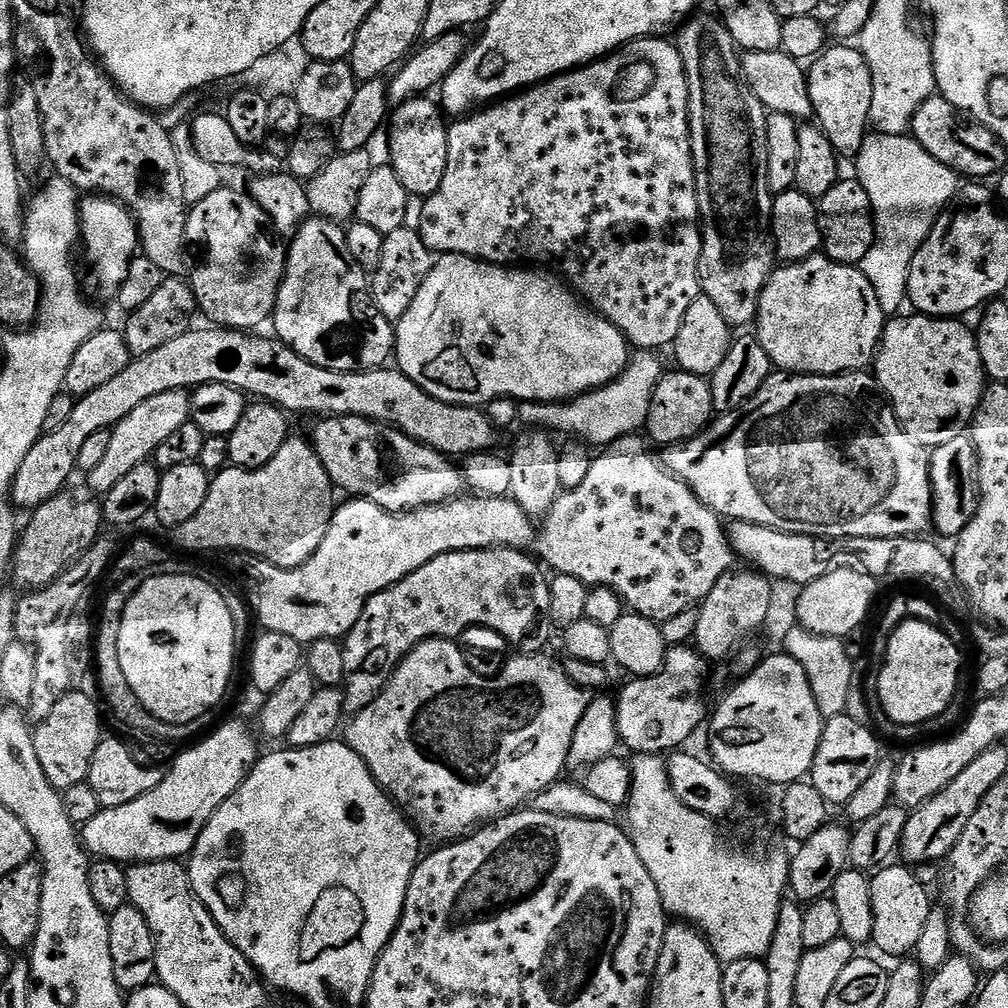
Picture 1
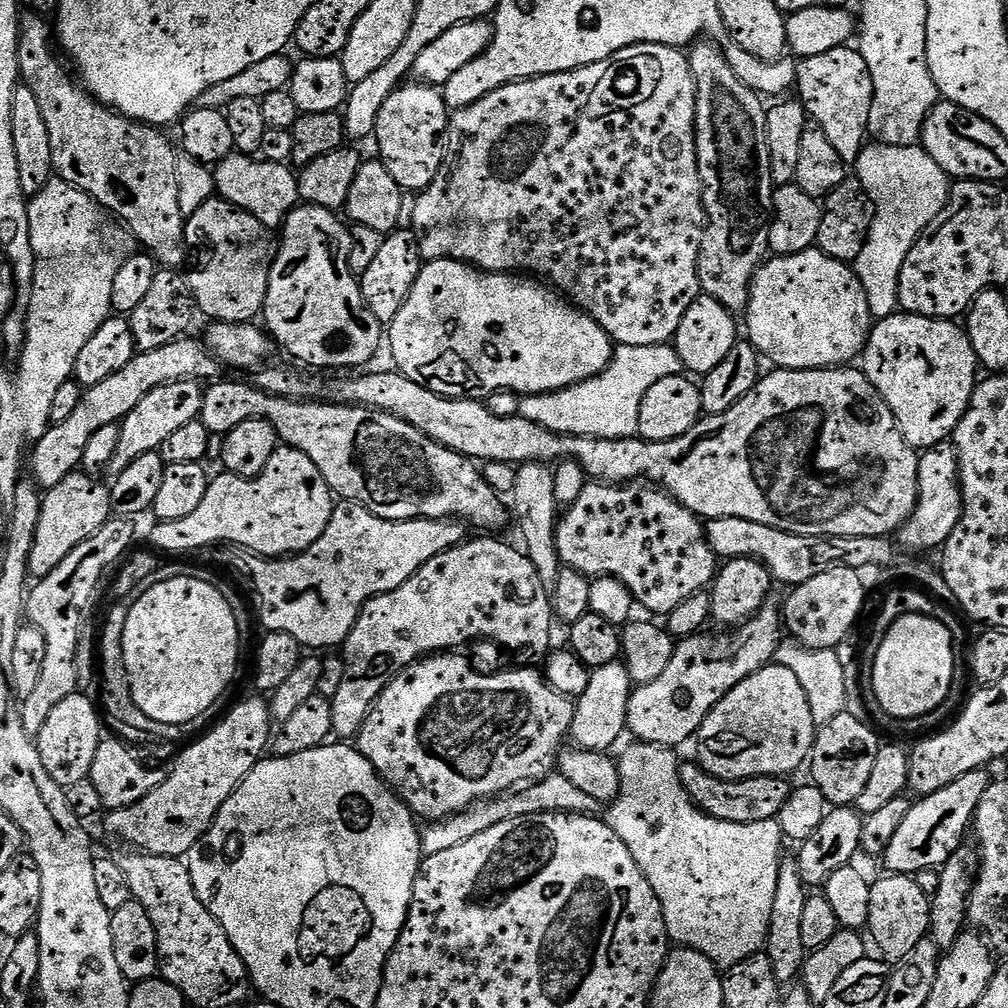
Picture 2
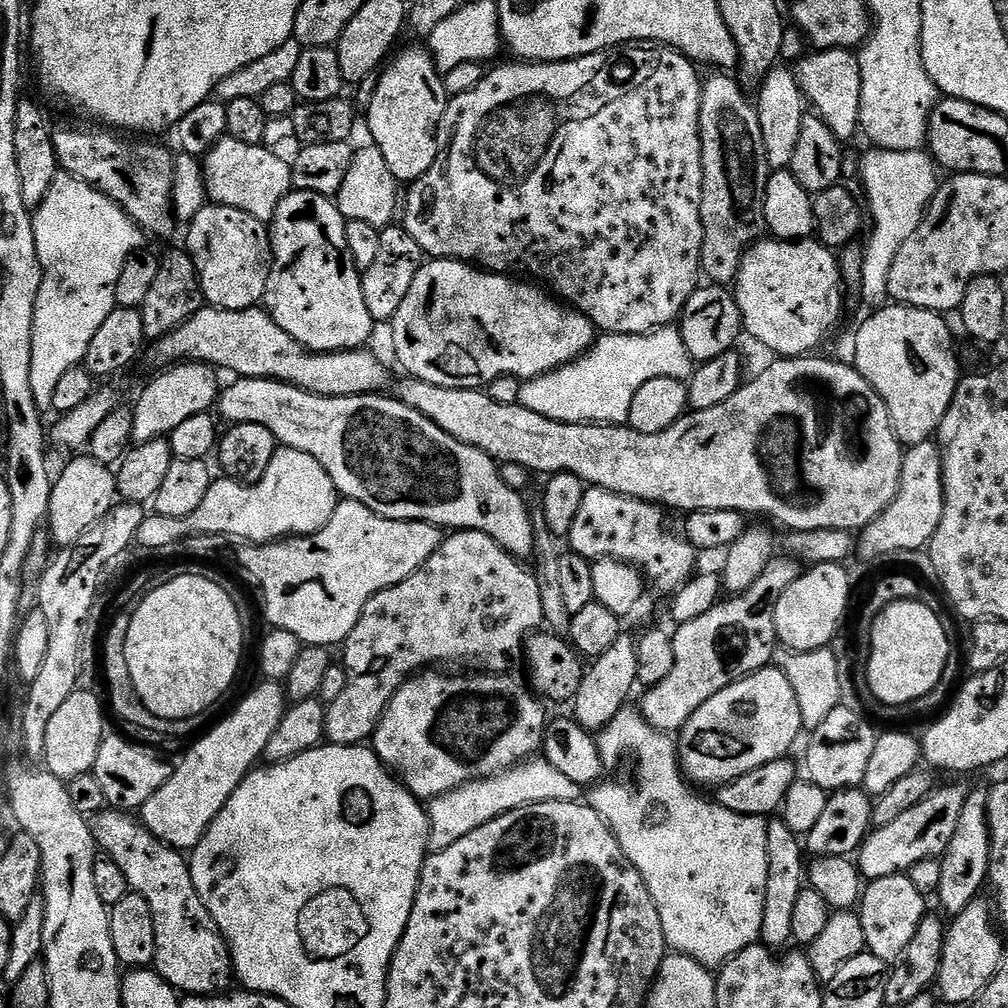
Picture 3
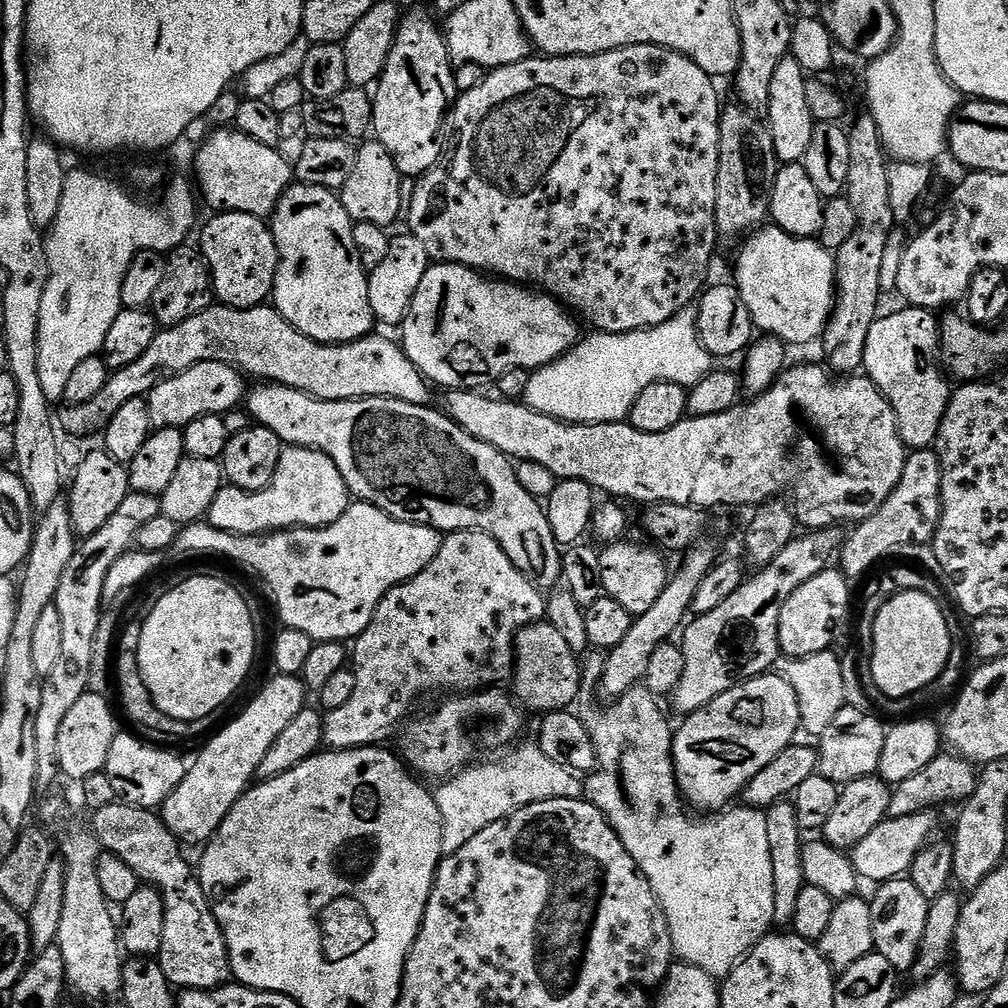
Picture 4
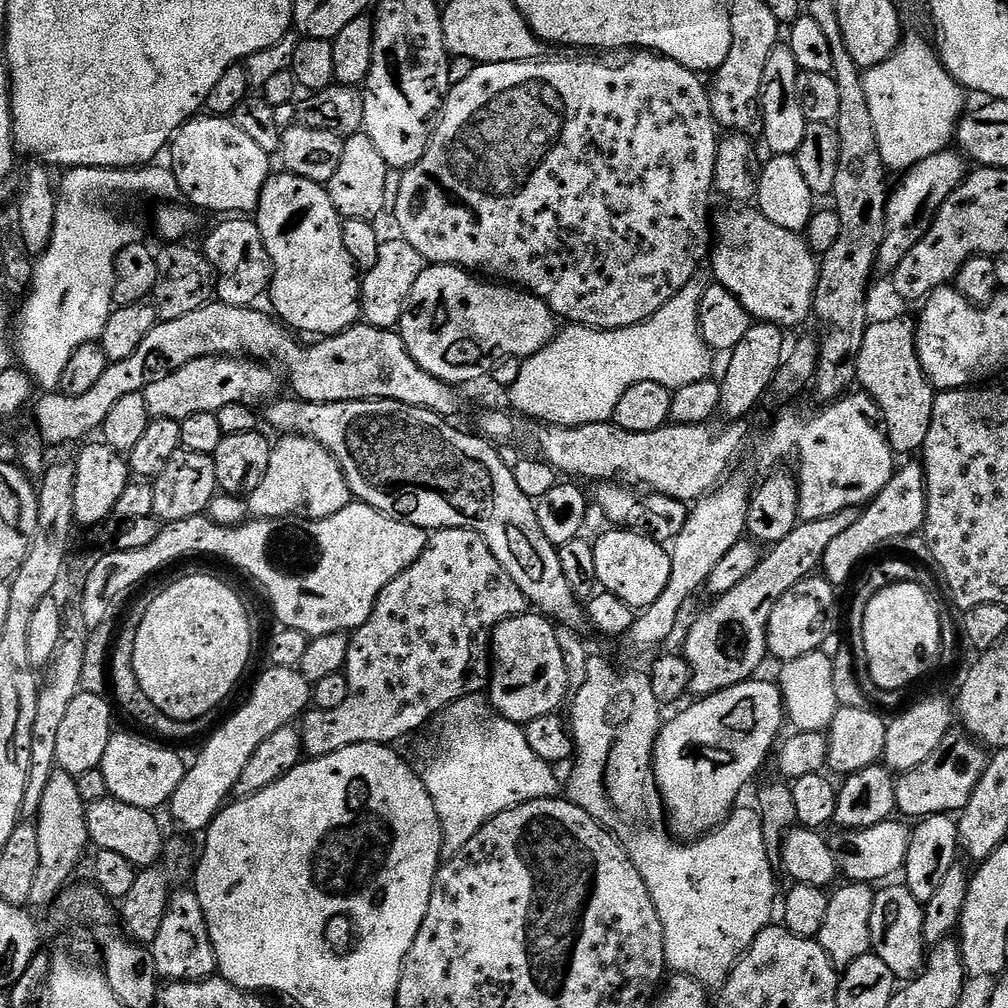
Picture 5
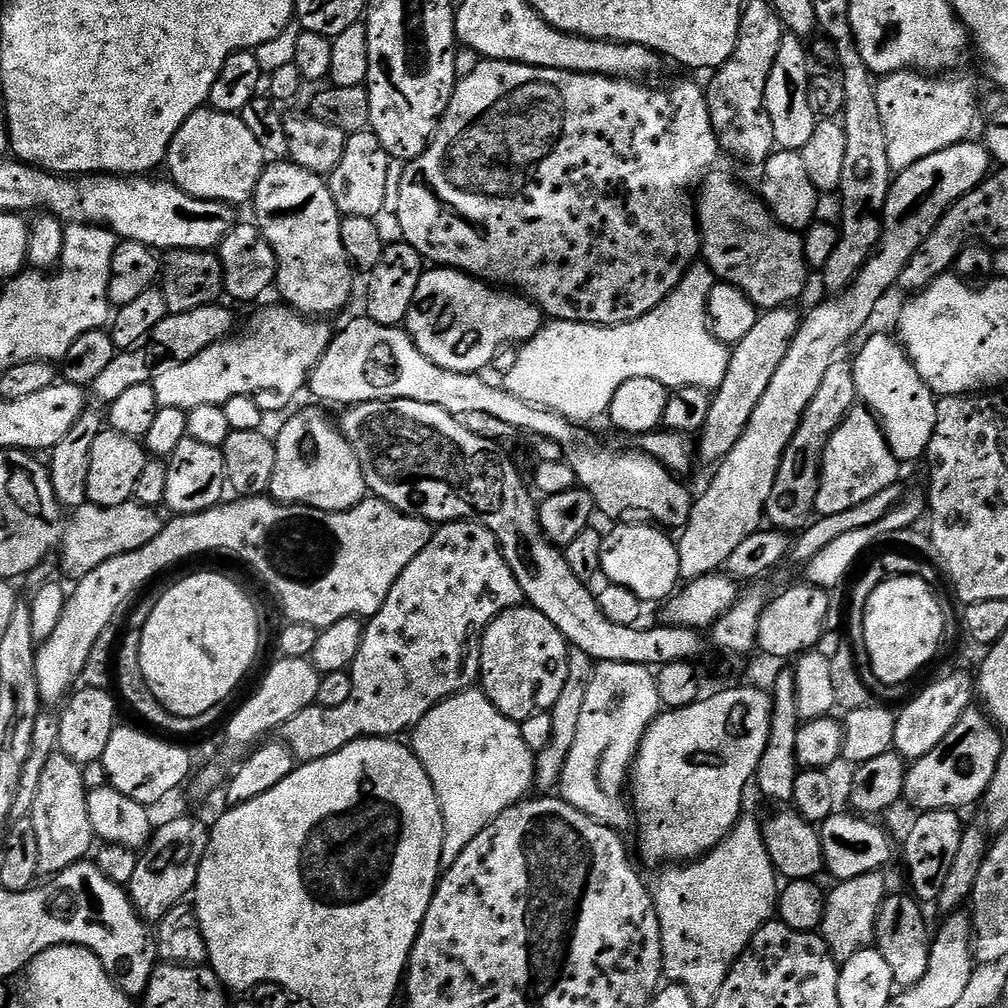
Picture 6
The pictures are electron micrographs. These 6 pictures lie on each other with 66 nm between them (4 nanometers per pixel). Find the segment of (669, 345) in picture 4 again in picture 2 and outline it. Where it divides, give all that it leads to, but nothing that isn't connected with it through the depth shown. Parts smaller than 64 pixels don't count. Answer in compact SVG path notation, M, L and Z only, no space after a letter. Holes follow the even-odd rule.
M668 344L654 346L620 346L613 351L612 360L603 372L584 380L580 384L572 384L568 388L559 388L557 392L542 392L539 396L525 395L518 408L519 415L530 422L542 425L546 430L558 432L561 436L593 436L595 440L631 440L640 431L638 414L642 406L642 398L654 386L654 382L662 382L667 376L681 375L682 365L675 347Z

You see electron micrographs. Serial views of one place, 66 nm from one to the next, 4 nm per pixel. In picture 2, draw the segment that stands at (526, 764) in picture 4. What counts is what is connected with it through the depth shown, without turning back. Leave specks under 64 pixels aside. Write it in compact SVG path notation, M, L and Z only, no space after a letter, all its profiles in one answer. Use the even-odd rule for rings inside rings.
M549 774L543 780L533 783L529 788L532 788L529 792L517 791L515 794L508 794L503 798L492 798L487 802L477 803L465 811L457 812L454 816L449 816L439 822L433 823L429 827L432 829L429 832L425 831L423 833L423 851L427 855L433 856L442 850L450 850L450 846L458 846L462 842L474 838L474 834L482 834L482 830L490 830L490 826L494 826L498 822L509 820L510 818L518 818L526 814L543 811L596 814L599 813L599 808L602 808L601 801L590 798L590 794L578 790L578 786L574 786L574 782L570 782L567 778L559 774Z

